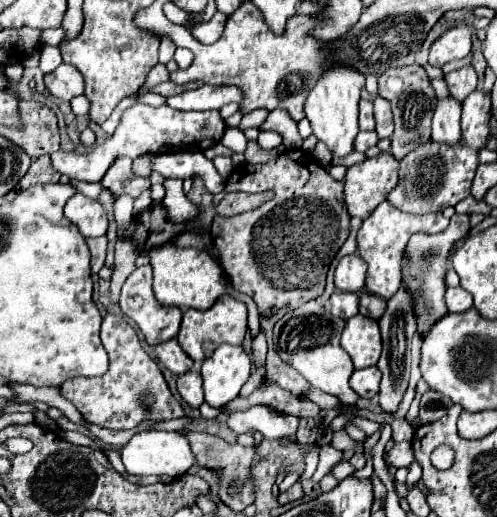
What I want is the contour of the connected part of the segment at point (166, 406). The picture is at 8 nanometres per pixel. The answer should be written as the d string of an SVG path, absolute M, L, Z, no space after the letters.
M108 313L102 321L100 337L108 353L108 371L100 377L74 377L64 381L60 393L74 403L82 417L106 429L134 429L142 421L168 421L186 417L182 405L170 393L160 367L142 349L136 331L122 315Z

